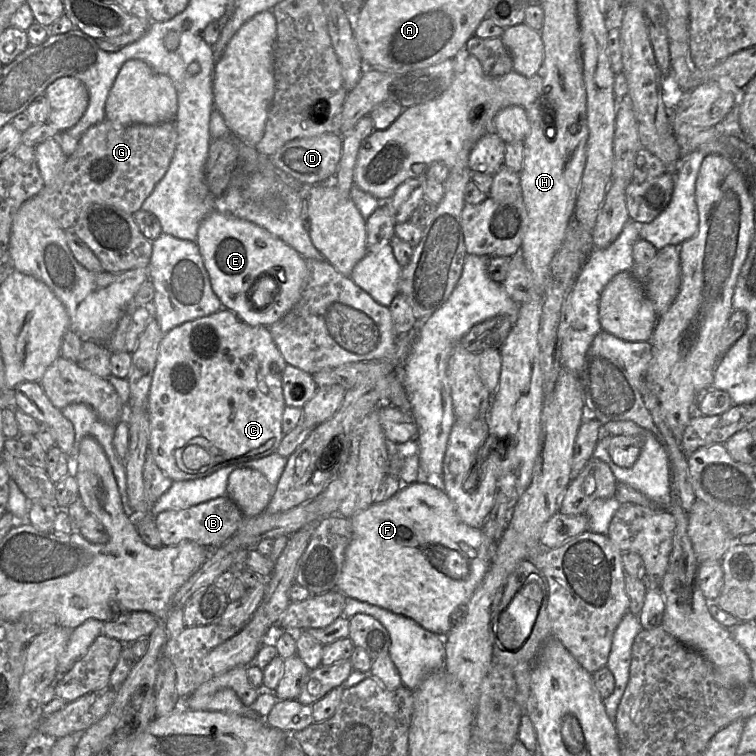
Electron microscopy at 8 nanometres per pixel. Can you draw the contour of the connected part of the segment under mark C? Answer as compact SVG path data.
M225 308L211 315L181 324L165 333L160 342L148 396L149 454L158 468L173 481L194 480L210 476L223 467L261 459L275 453L284 436L282 432L282 415L286 405L282 381L286 366L287 363L276 346L269 328L250 326L243 322L234 312Z

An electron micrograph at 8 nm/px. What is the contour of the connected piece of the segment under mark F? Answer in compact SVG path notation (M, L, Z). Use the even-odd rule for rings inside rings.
M430 479L402 485L391 498L381 503L372 502L350 521L353 534L345 552L336 590L346 597L410 618L424 629L444 637L490 566L494 547L483 530L463 523L444 490Z

